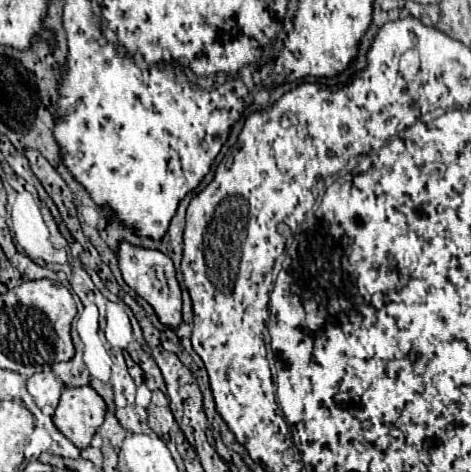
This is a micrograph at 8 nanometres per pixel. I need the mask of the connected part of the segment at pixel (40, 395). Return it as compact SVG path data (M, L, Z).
M36 373L30 379L26 379L26 389L34 397L38 407L44 407L44 405L56 407L60 393L64 389L64 383L54 373Z

